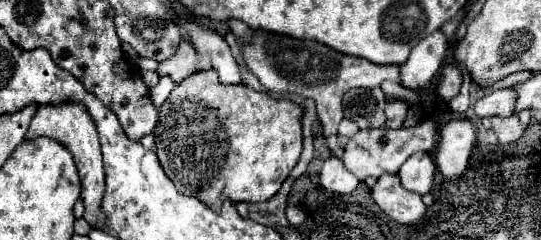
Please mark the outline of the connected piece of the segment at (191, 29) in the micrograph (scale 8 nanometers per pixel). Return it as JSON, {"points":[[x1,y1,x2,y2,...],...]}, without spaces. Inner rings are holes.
{"points":[[176,18,176,24,188,34,194,50,200,56,210,60,212,68,220,76,220,82,224,82,224,84,238,84,240,82,238,64,230,52,230,46,226,44,226,40,218,32,202,28,200,24,184,20,184,18]]}

